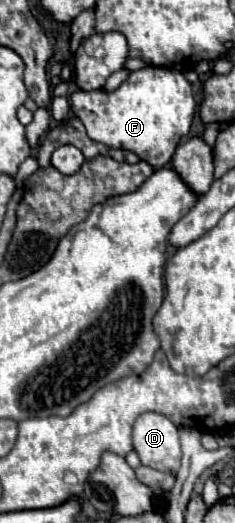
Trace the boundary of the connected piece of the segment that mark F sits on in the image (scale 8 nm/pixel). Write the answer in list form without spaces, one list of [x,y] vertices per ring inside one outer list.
[[[142,68],[128,76],[116,90],[76,90],[72,94],[72,112],[82,120],[92,140],[110,148],[134,152],[152,168],[162,168],[170,162],[178,142],[190,132],[196,112],[192,88],[182,72],[168,68]]]

